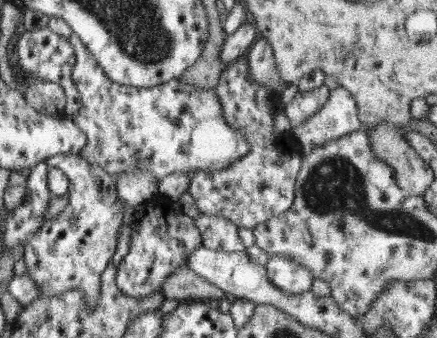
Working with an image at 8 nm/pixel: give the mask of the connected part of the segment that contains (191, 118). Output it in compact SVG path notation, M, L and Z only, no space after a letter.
M73 33L69 37L76 62L72 70L72 80L80 94L82 107L69 116L85 133L89 142L79 154L87 163L100 166L110 176L116 176L131 168L146 168L158 180L174 171L214 173L230 167L238 159L250 152L250 143L225 118L223 105L215 88L196 88L186 80L169 80L156 87L130 87L110 80L96 57L85 47L85 43Z

